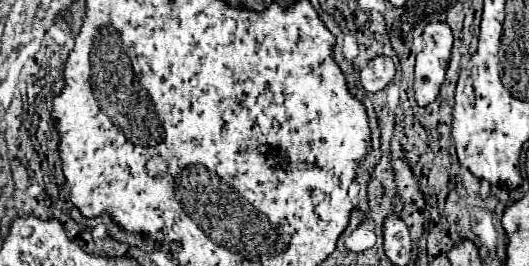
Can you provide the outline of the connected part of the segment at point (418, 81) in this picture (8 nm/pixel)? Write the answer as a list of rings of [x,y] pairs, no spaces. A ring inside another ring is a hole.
[[[432,22],[424,28],[424,50],[416,56],[414,90],[418,106],[428,106],[436,100],[446,76],[452,50],[452,32],[444,22]]]

